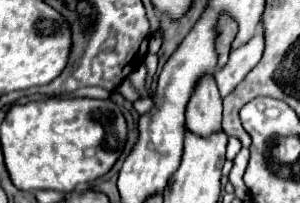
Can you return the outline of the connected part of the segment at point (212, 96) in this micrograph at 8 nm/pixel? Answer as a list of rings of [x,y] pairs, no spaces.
[[[212,76],[200,80],[186,108],[186,128],[196,136],[210,136],[222,130],[222,98]]]

